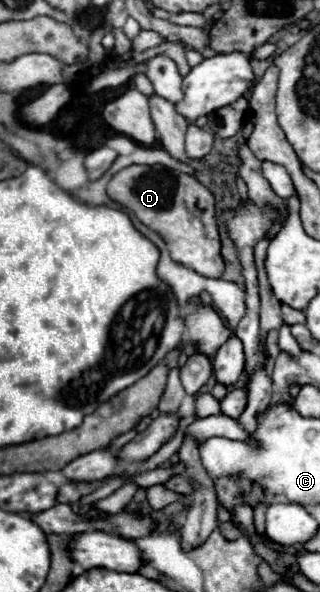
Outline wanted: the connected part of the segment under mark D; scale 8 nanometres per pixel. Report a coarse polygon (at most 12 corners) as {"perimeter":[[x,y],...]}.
{"perimeter":[[133,164],[107,186],[179,262],[223,274],[213,196],[195,176]]}

